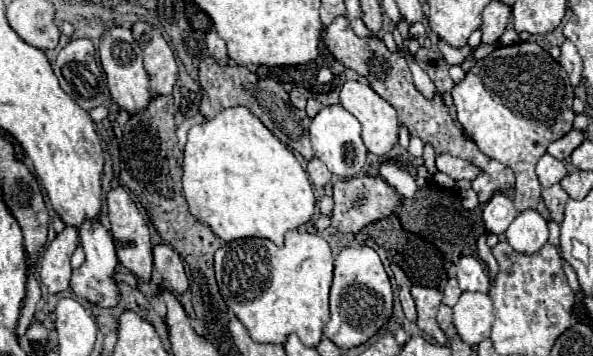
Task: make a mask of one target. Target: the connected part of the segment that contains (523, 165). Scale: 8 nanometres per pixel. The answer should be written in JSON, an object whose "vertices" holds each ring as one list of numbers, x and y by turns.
{"vertices":[[536,42,504,46,478,60,466,78,452,88,452,98,458,122,476,146,486,156,514,170,516,210,536,210,548,220,550,212,542,202,542,186,534,168,546,146,572,130,574,92,562,66]]}

